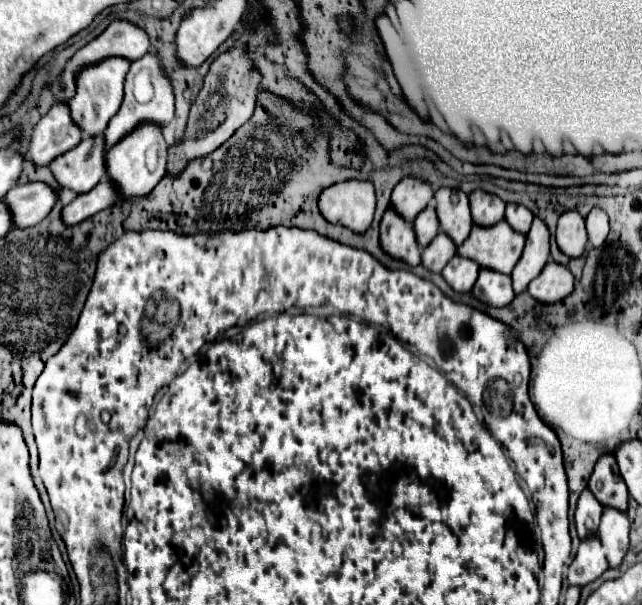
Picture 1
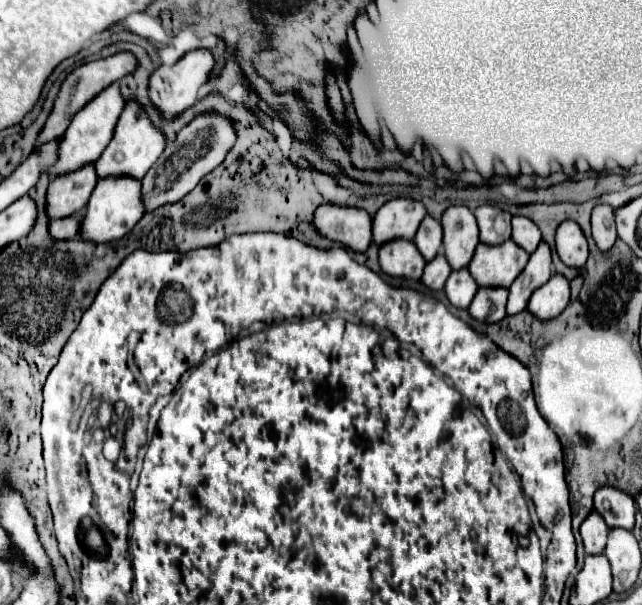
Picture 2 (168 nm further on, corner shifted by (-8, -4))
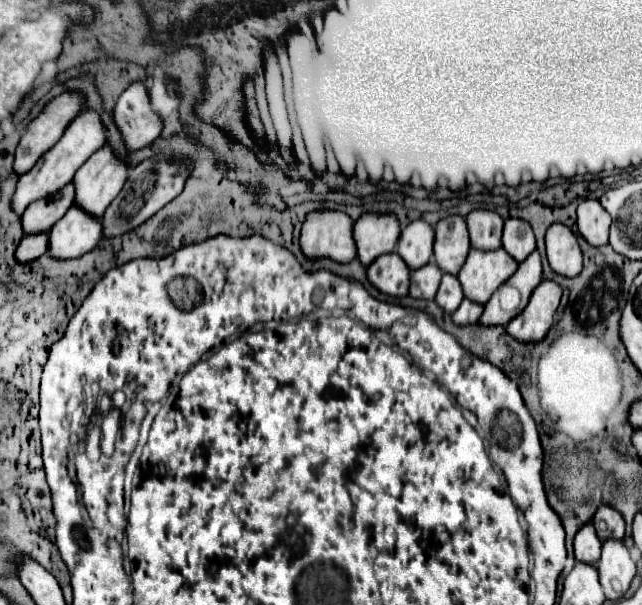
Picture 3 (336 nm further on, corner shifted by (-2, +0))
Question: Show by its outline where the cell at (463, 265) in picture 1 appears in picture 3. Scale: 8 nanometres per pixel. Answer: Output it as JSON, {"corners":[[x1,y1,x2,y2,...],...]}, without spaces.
{"corners":[[454,274,442,276,442,284,438,288,436,300,446,312,454,312,460,306,460,302,464,300,464,290,462,290,460,280]]}

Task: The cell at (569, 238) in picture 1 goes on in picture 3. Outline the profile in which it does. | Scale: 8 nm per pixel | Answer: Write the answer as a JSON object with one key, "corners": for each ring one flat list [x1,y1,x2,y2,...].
{"corners":[[552,224,546,232,546,256,556,274,576,276,582,270,582,252,574,232,564,224]]}

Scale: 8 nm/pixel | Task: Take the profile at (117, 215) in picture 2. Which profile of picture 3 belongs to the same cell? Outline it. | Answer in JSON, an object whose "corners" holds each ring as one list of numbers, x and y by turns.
{"corners":[[74,204,50,230,50,254,56,258,80,258,104,238,102,220]]}

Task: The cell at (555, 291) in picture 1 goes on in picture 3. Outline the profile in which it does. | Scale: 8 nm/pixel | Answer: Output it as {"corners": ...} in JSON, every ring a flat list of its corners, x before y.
{"corners":[[542,280,534,288,526,308,506,326,510,336,516,336,516,340,522,342,542,340,552,326,560,298,562,298,560,284,556,284,554,280]]}

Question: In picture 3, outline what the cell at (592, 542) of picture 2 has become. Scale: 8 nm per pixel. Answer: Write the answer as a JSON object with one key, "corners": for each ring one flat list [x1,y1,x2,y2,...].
{"corners":[[592,522,584,524,574,538,576,560,586,564,596,564,600,560,600,546,602,546,602,540,598,538,594,524]]}

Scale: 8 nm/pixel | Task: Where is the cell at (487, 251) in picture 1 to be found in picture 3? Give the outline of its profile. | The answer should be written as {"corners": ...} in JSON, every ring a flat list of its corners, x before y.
{"corners":[[472,248,466,264,458,272,464,296,486,304,496,288,506,282,518,268,518,262,504,250,476,250]]}

